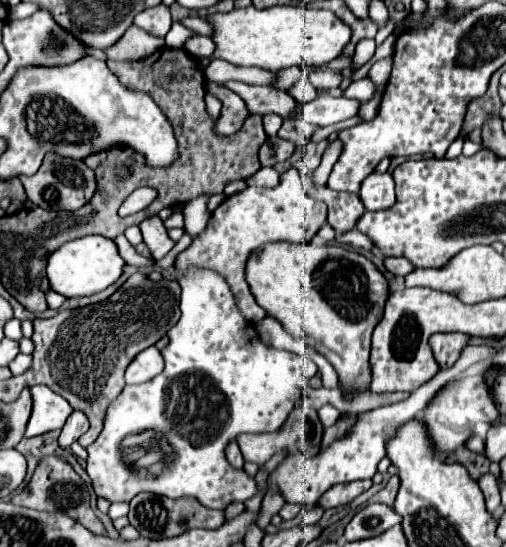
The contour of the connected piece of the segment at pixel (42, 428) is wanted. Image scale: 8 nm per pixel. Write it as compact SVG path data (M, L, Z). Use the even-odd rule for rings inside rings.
M46 385L30 387L30 395L34 401L34 409L28 421L26 437L36 437L54 429L62 429L68 415L72 413L70 403Z

